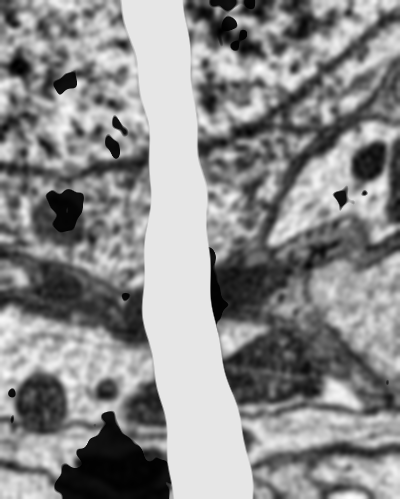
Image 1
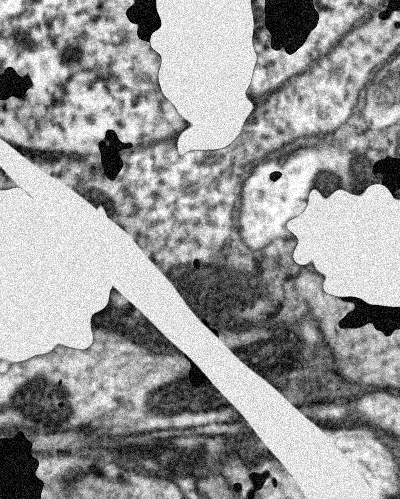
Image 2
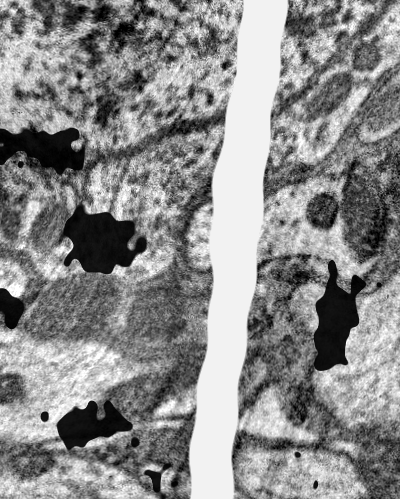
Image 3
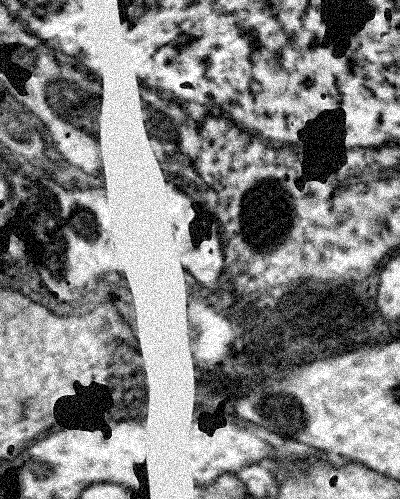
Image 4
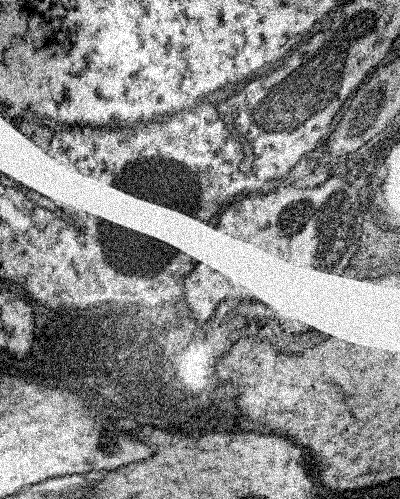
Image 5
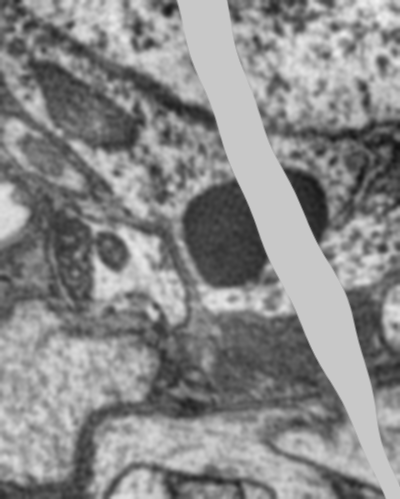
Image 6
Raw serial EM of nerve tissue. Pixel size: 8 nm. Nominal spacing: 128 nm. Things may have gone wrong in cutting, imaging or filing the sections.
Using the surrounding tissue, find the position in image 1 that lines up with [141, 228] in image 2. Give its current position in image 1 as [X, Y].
[99, 255]

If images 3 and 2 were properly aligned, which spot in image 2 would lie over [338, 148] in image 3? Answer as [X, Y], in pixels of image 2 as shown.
[338, 139]

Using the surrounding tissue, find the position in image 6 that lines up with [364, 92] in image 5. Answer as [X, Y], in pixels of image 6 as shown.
[28, 125]

